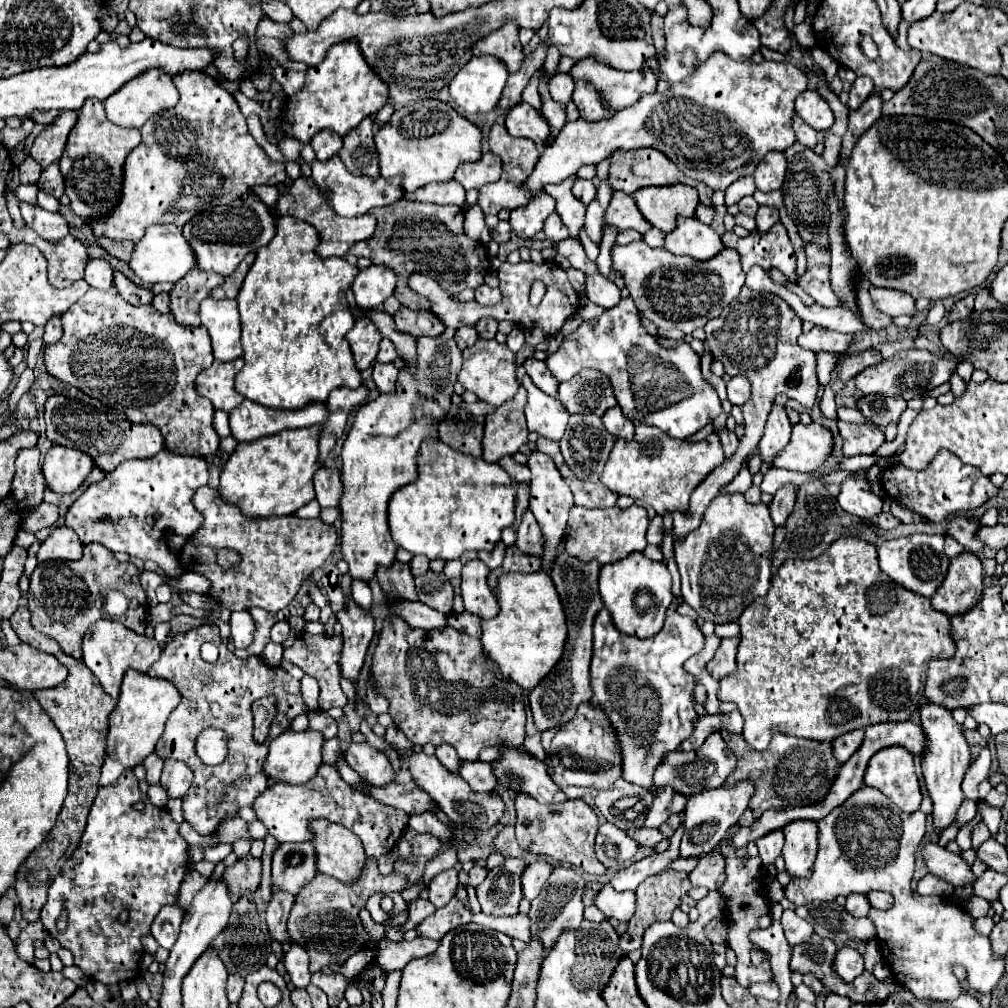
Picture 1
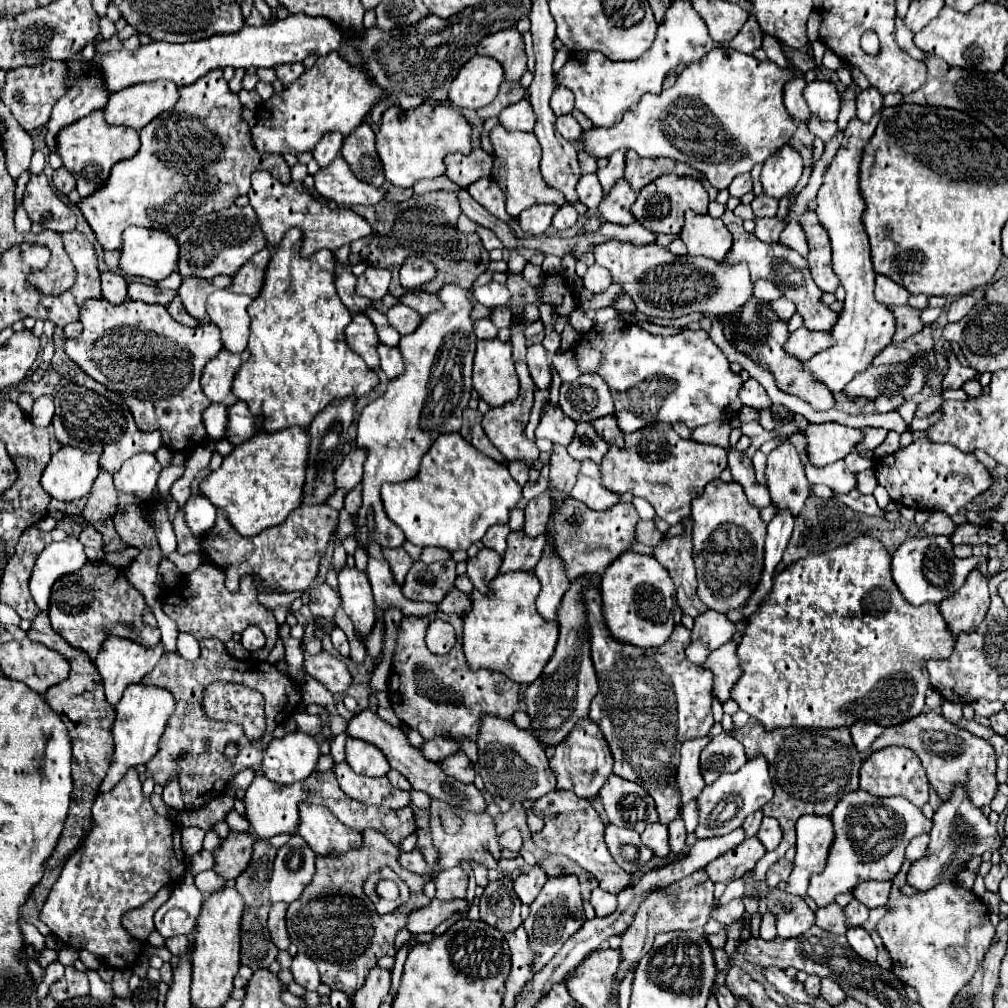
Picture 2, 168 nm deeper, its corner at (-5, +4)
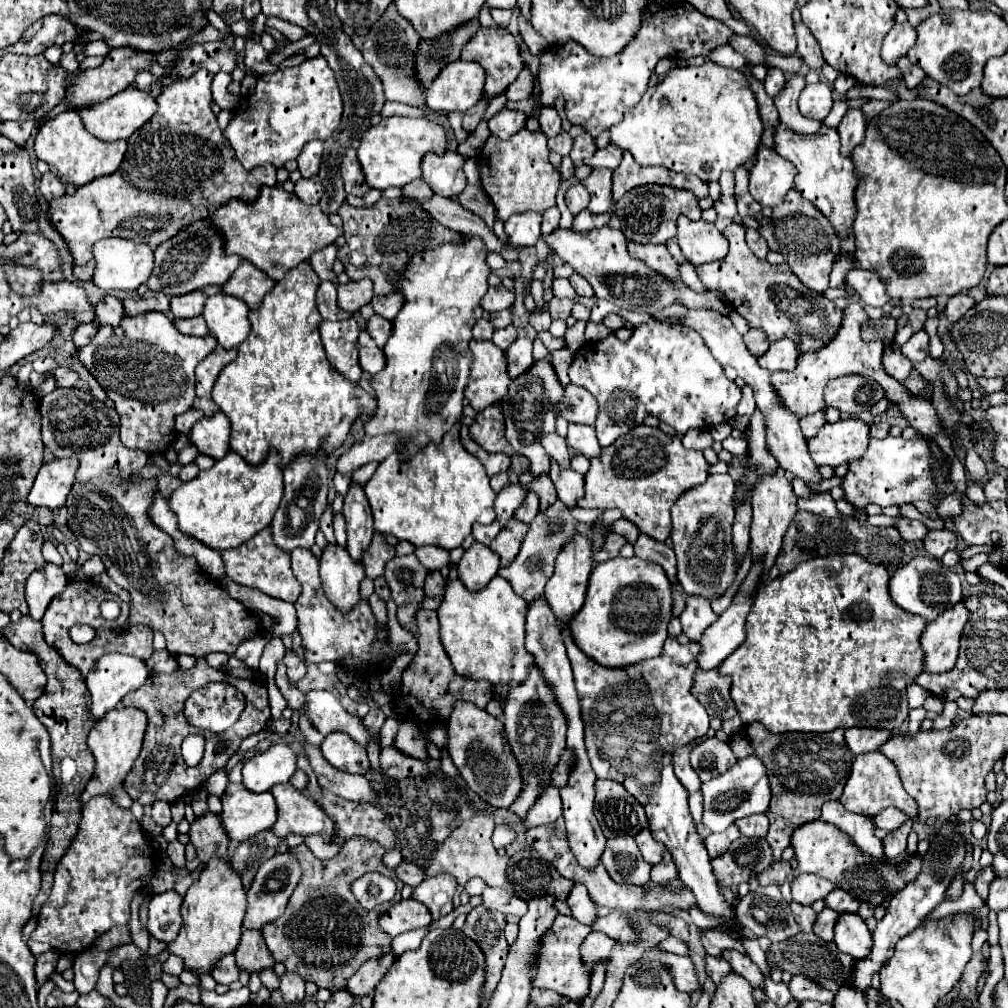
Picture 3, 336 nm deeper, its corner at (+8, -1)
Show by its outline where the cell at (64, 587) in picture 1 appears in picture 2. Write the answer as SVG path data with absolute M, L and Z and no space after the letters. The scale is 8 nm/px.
M87 560L81 570L65 574L65 578L59 578L53 584L53 594L49 602L49 620L53 630L61 634L71 646L87 652L91 660L97 658L101 642L107 634L127 636L143 646L155 646L161 640L159 628L151 628L143 620L143 594L129 584L123 570L113 568L111 564Z

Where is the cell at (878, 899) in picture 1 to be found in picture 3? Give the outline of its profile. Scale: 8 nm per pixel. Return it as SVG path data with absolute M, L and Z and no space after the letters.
M832 889L830 895L824 899L826 907L830 907L836 913L844 913L844 911L858 911L860 901L856 901L852 895L848 895L842 889Z

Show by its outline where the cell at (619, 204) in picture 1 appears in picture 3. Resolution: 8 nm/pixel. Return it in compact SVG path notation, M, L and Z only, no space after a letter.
M592 169L592 173L580 181L588 193L590 193L590 205L588 209L592 213L606 213L612 211L612 171L610 169Z

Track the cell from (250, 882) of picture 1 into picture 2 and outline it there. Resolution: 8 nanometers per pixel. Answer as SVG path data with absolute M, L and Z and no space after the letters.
M231 832L227 840L221 842L221 850L215 854L215 872L225 880L235 880L249 866L249 858L253 856L253 834Z

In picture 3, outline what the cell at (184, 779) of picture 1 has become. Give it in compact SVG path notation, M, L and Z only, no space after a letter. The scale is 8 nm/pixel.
M156 801L156 803L152 805L152 819L154 819L158 825L162 825L162 827L170 825L170 823L172 823L170 805L164 803L164 801Z

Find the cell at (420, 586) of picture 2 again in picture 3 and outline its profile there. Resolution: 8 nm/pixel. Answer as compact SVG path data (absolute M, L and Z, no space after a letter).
M416 555L394 557L386 563L384 577L392 589L392 599L398 607L406 603L422 603L426 573L428 571L422 567Z

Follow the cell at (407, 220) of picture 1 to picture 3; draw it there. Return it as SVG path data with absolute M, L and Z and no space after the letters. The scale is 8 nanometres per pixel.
M380 199L378 203L364 209L344 203L338 213L342 217L346 237L346 243L338 249L338 259L352 281L364 277L372 279L376 295L388 295L394 291L394 287L386 281L386 275L396 275L398 271L402 273L412 253L460 239L460 233L436 223L436 219L428 217L428 213L416 203L402 199Z

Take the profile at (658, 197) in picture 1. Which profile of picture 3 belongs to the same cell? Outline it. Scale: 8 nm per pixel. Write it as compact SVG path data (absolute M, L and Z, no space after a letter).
M640 185L636 189L630 189L620 201L616 201L614 207L614 215L620 221L620 231L626 235L628 241L634 243L666 243L668 239L674 239L676 219L680 213L692 221L698 221L702 213L698 207L698 199L692 191L666 185Z

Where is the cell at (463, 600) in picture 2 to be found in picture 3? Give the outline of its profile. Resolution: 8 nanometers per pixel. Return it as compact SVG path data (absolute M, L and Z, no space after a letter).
M428 571L426 581L424 581L424 601L422 605L426 609L438 609L442 603L444 595L444 577L440 571Z

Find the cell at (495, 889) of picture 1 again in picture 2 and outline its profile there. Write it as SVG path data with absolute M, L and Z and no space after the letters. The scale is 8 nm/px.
M509 876L491 880L479 900L481 920L495 926L501 932L513 932L521 926L521 900L513 894L513 880Z

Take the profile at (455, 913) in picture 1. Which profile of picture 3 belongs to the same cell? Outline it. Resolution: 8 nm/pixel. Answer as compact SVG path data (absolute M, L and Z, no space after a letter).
M402 899L400 903L392 905L386 913L380 915L380 927L390 937L396 937L412 929L426 927L430 923L432 923L430 911L416 899Z

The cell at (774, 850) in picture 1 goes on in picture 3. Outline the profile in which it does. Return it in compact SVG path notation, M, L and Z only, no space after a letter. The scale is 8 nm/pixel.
M750 815L736 821L736 827L746 837L764 837L768 833L768 817L766 815Z

